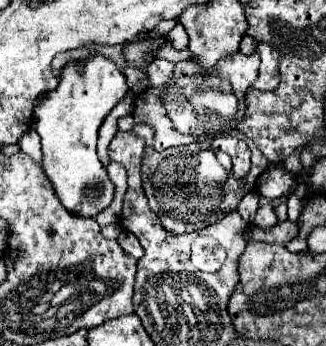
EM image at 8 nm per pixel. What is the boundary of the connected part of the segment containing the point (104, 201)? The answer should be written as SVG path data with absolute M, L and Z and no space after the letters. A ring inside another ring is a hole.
M92 52L84 60L70 60L62 68L58 80L60 80L58 86L46 92L44 100L36 102L34 106L34 130L42 138L44 172L50 178L62 206L72 214L88 218L88 216L96 216L102 208L106 208L114 196L114 186L96 154L96 140L98 140L98 128L102 126L108 112L124 98L124 94L128 92L128 84L124 74L116 68L116 64L98 52Z

